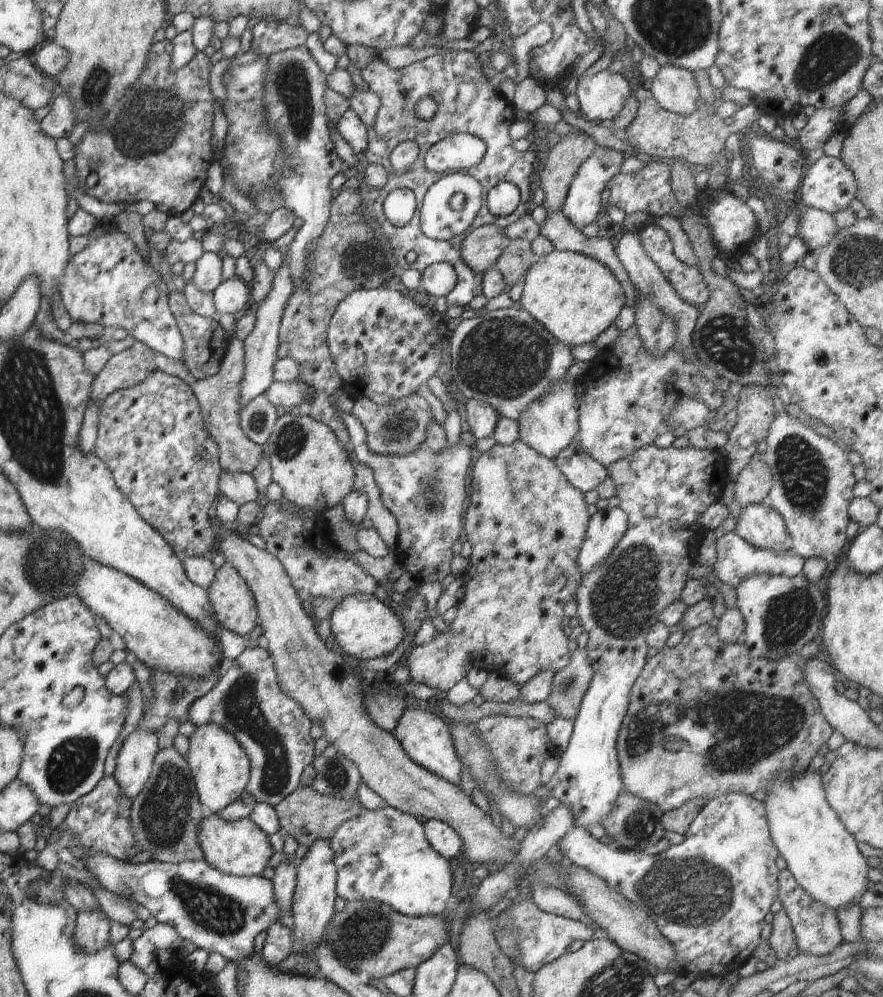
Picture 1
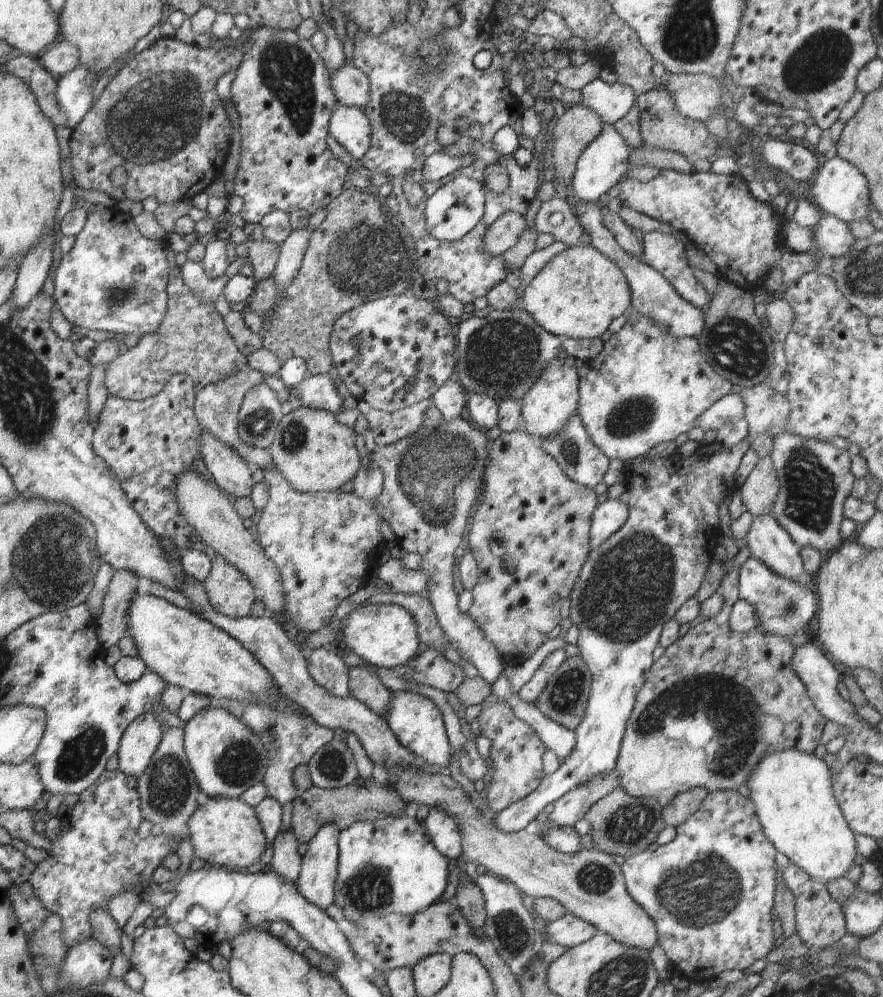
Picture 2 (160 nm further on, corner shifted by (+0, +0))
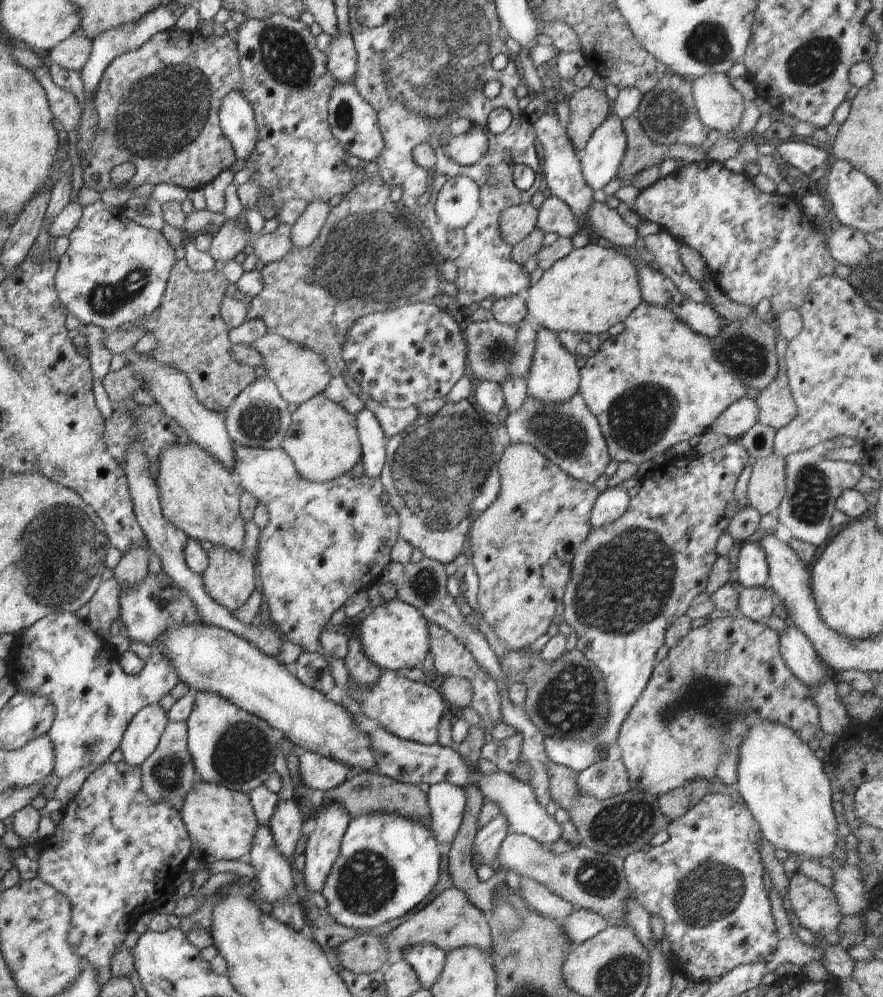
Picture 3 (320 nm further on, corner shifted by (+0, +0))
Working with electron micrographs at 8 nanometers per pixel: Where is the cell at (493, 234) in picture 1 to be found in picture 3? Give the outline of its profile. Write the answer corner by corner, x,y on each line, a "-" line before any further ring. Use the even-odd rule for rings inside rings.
520,203
508,207
499,218
503,239
510,245
522,242
537,227
539,209
532,203

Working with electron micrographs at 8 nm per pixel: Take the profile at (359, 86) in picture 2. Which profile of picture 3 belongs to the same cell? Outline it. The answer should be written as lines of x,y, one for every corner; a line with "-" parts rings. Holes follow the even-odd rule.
338,31
331,38
327,67
330,74
338,83
347,83
354,80
356,74
356,51
351,33

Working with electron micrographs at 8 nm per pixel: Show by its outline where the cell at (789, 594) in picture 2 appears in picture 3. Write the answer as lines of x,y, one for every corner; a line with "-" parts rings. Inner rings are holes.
746,541
741,544
736,562
736,572
738,582
744,587
766,587
772,594
774,607
782,605
781,598
774,593
770,586
769,568
764,549
755,541

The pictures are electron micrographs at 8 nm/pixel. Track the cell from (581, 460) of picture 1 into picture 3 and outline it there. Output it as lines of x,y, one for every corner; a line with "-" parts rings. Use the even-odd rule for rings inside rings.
579,392
563,403
543,403
529,394
518,410
508,413
503,425
512,444
532,445
572,478
593,484
611,461
599,422

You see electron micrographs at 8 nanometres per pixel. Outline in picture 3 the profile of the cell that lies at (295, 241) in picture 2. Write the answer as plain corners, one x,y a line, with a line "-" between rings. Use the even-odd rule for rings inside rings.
314,199
309,202
304,213
291,226
293,248
298,247
301,249
310,246
318,238
330,211
328,202
325,200

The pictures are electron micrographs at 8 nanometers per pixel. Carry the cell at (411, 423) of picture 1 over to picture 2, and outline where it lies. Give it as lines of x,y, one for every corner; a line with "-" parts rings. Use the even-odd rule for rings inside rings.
430,398
389,413
372,408
366,401
359,401
357,408
368,421
368,430
373,434
372,440
377,445
388,446
416,433
424,425
426,409
432,404

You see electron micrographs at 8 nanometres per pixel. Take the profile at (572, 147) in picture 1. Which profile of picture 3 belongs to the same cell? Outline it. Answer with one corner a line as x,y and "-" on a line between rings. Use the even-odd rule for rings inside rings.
590,85
577,89
566,100
570,116
565,129
575,150
581,150
592,133
607,119
611,106
604,88
597,89

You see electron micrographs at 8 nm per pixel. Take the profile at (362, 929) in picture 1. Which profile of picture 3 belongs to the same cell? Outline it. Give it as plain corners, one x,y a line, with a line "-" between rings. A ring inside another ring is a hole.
456,886
447,888
435,896
434,900
428,902
428,905
422,910
384,935
384,938
386,942
389,939
396,942
399,950
410,945
428,943
437,946
445,953
457,948
475,946
489,956
493,954
491,950
493,940
490,935
489,922
486,921
484,913
468,900
467,894
464,894
462,889

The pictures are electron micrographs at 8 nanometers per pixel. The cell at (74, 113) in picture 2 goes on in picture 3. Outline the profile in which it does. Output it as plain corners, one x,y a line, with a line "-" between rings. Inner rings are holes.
160,5
158,8
154,8
154,10
144,14
144,16
137,18
134,22
115,26
114,29
107,30
106,32
100,33
98,36
95,36
91,42
90,58
84,65
84,68
80,71
86,95
89,94
89,92
92,92
92,98
94,98
103,72
117,56
138,50
138,48
145,42
148,42
155,34
174,28
176,21
177,19
174,16
174,13
165,6
163,7

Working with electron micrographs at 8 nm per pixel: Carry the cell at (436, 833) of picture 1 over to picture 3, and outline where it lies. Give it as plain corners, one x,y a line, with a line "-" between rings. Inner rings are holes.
449,782
436,783
426,793
431,812
431,830
440,844
450,844
459,831
467,792

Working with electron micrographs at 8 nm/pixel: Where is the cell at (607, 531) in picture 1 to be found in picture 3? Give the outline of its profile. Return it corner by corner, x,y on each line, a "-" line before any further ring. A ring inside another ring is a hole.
622,486
608,487
602,491
591,512
593,529
600,528
602,525
620,518
628,510
630,501
627,490

